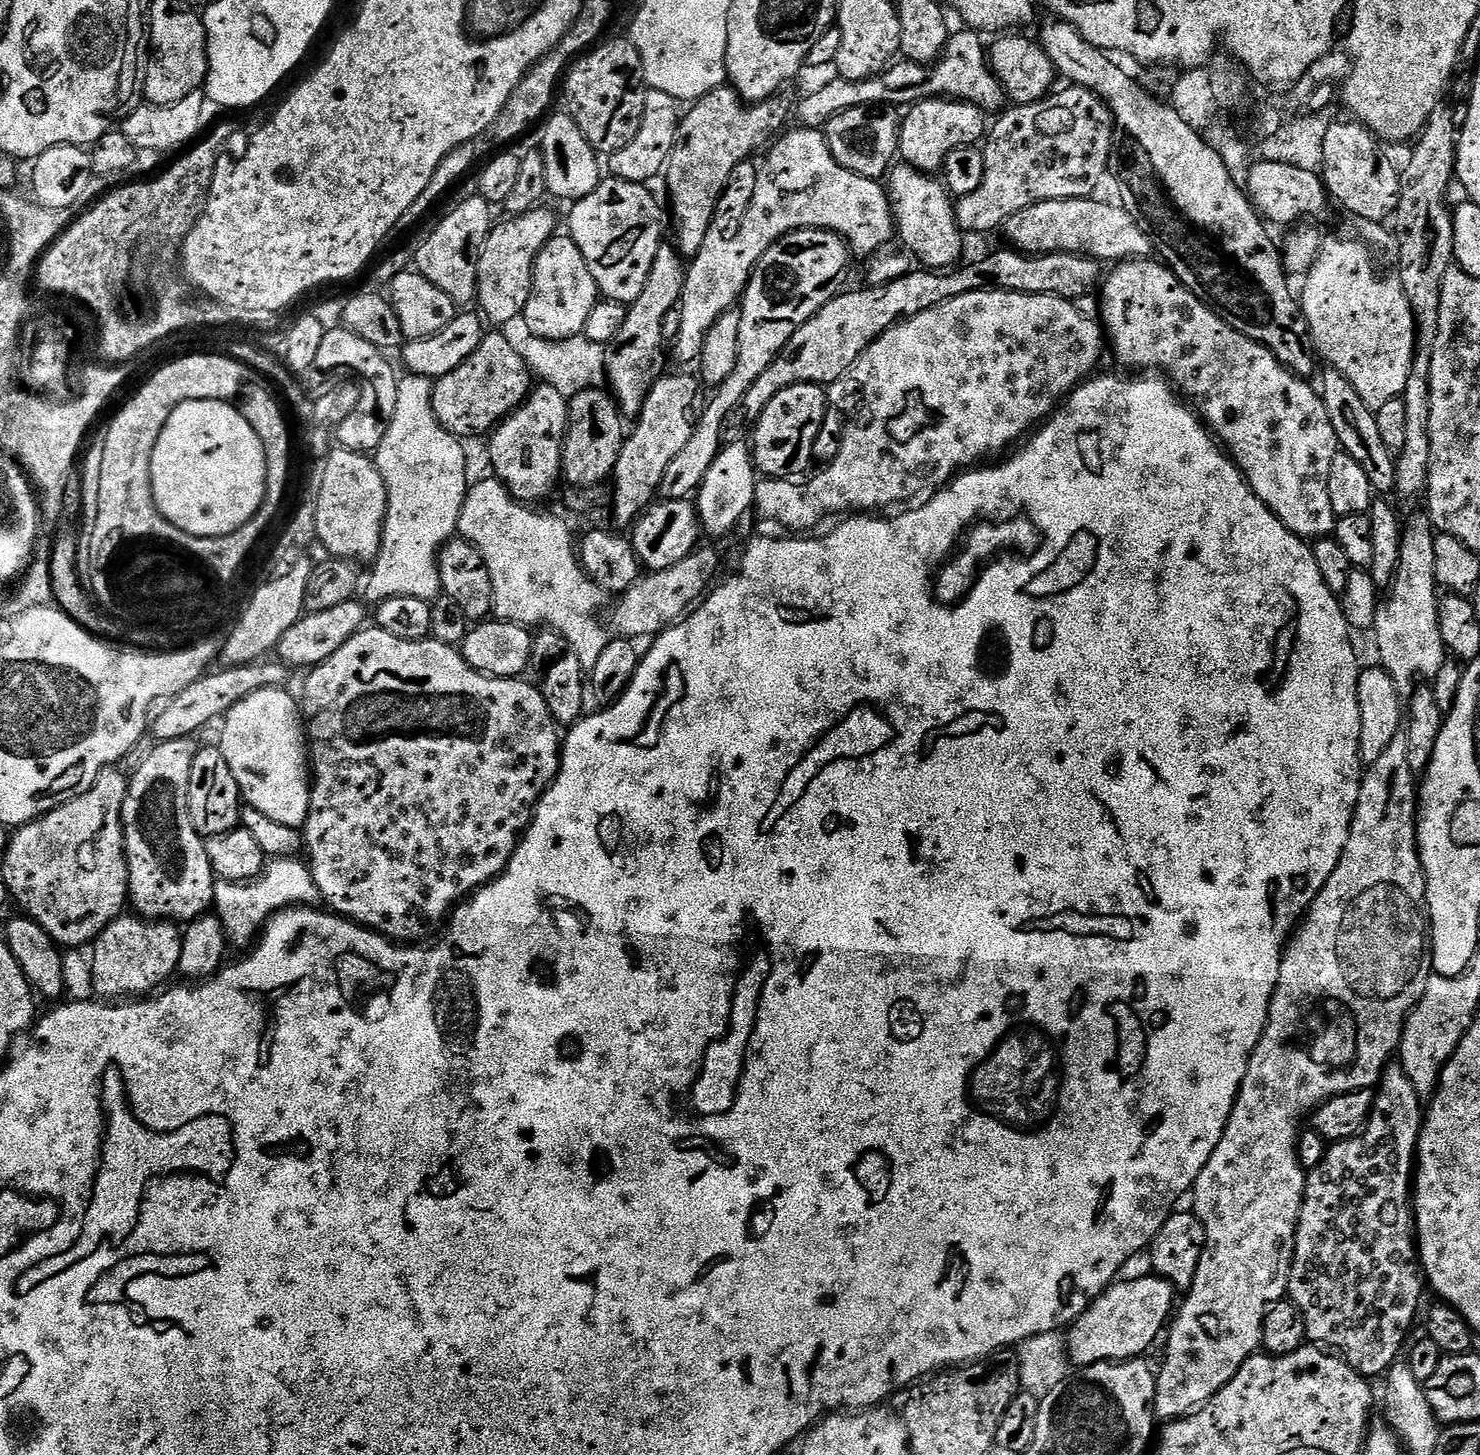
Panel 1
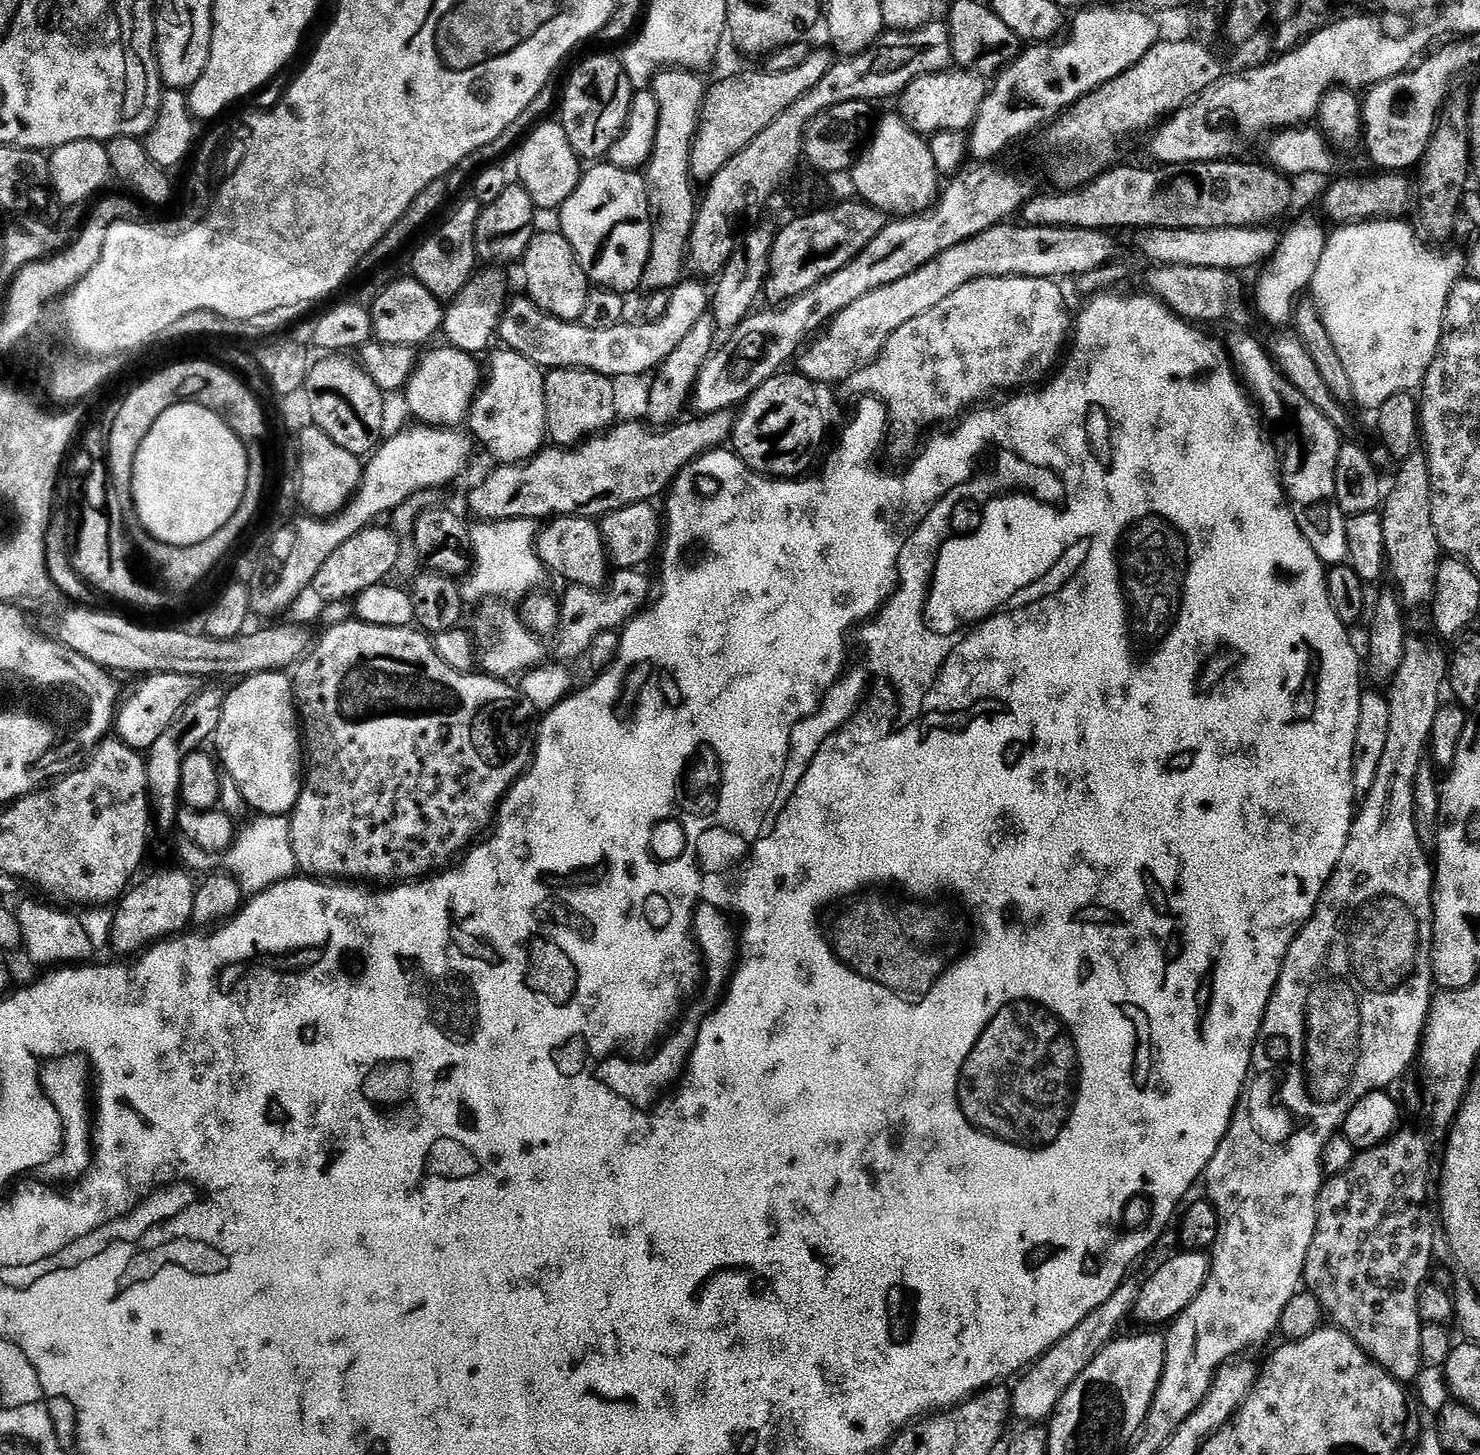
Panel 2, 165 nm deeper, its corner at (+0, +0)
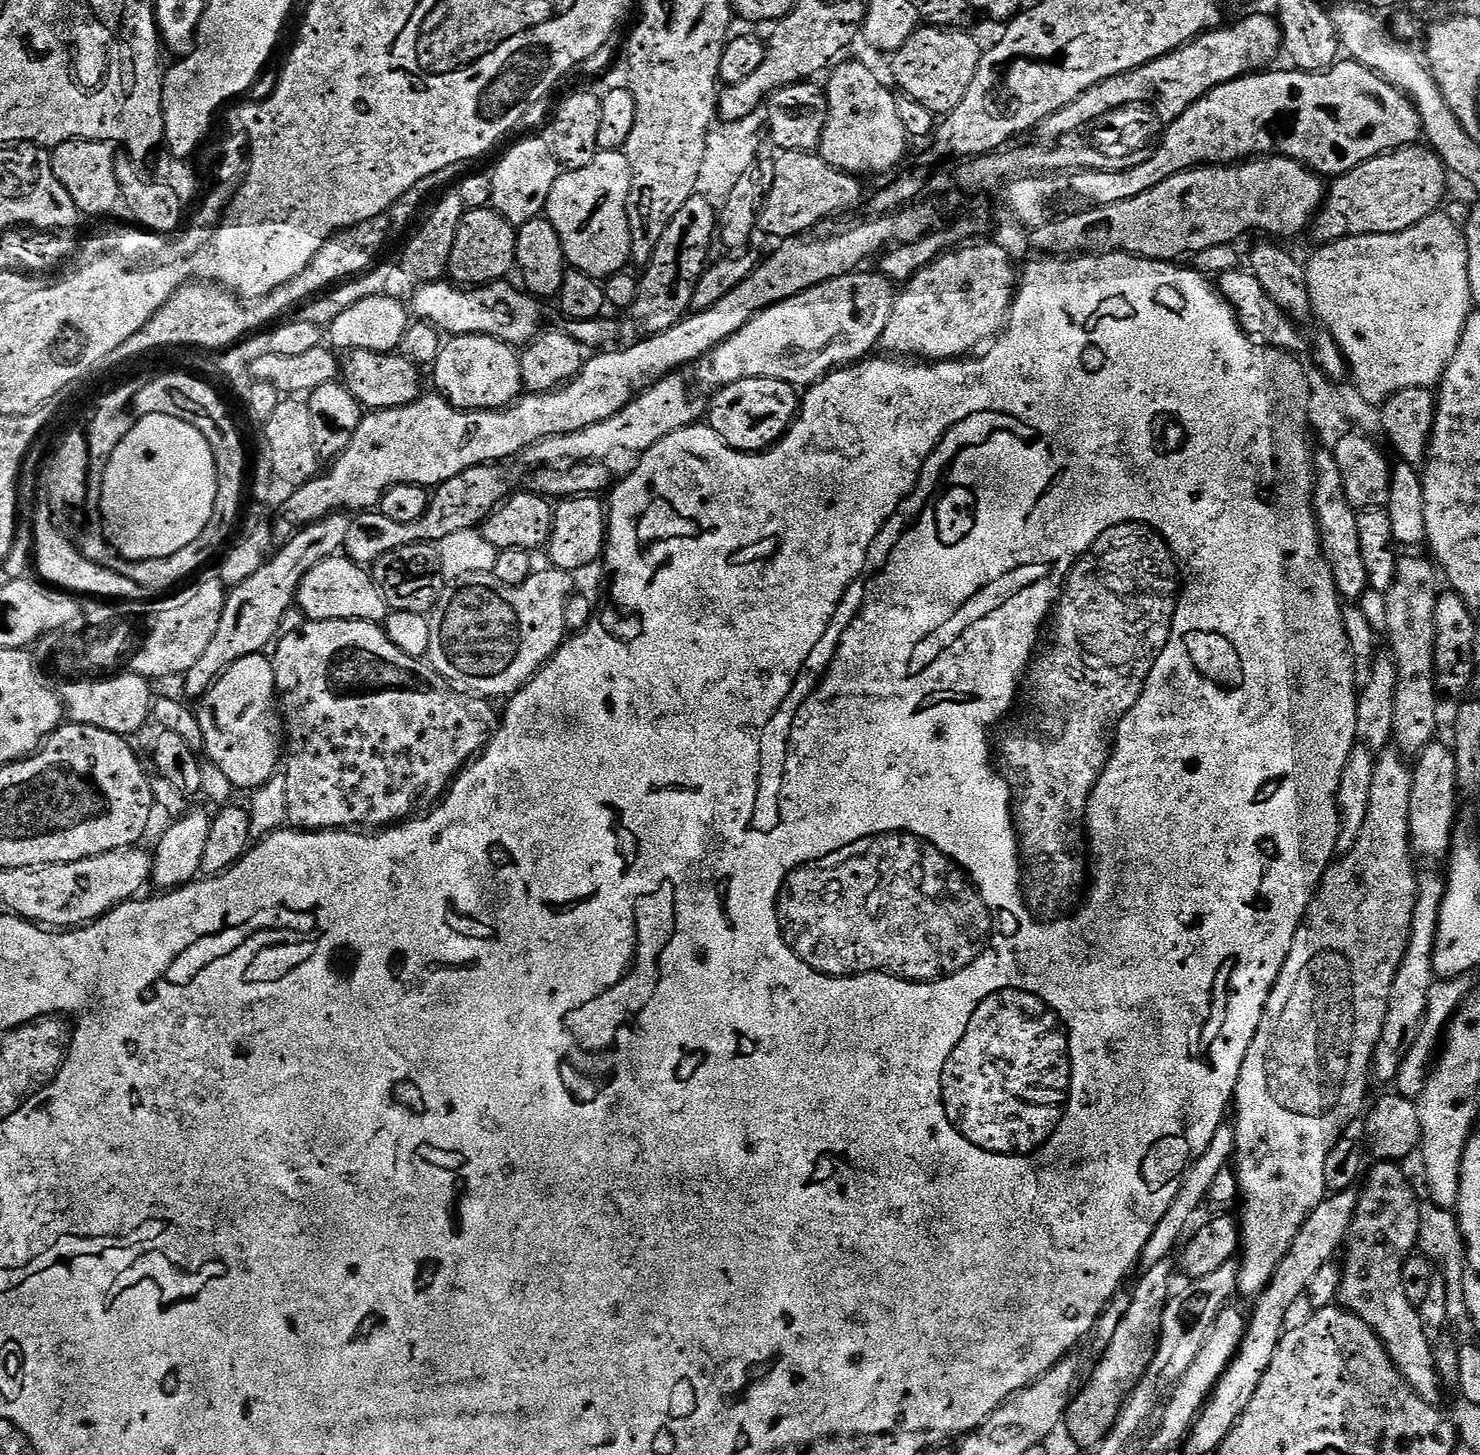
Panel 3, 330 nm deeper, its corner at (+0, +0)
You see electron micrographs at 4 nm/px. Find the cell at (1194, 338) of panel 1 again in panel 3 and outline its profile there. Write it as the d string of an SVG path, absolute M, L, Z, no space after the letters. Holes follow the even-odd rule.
M1332 450L1317 451L1314 456L1314 507L1316 522L1320 530L1320 541L1324 549L1336 591L1345 601L1356 602L1363 592L1369 591L1366 562L1362 560L1362 542L1358 538L1357 509L1346 498L1342 482L1342 470L1338 470L1336 453Z

